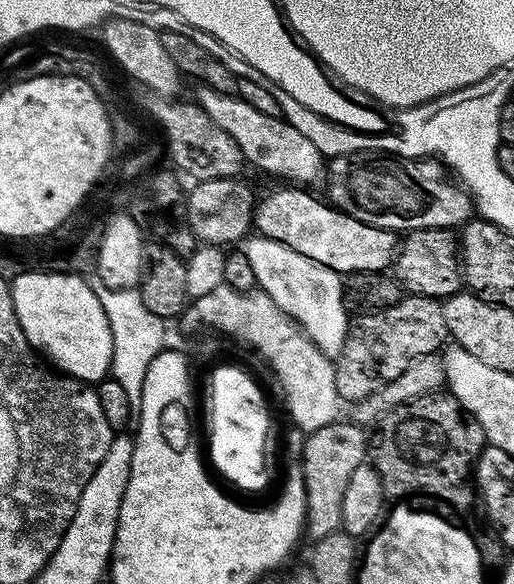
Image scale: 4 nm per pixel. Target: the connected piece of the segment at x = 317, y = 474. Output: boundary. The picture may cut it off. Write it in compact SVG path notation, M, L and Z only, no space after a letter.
M349 419L332 421L327 427L319 427L308 434L303 447L303 475L307 502L307 537L310 542L323 539L341 529L343 519L343 495L355 467L366 464L367 433Z

